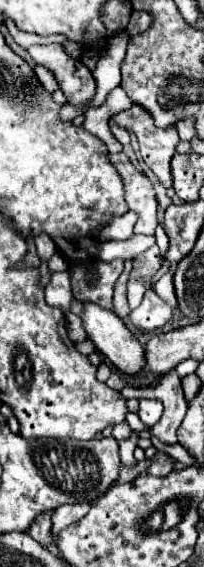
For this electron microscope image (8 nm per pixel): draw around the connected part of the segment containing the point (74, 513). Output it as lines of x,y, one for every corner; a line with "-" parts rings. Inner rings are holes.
64,504
64,506
60,506
60,508
52,514
52,530
50,530
50,532
52,532
52,540
56,542
56,540
58,540
58,534
60,534
66,526
78,522
88,510
90,510
90,504

